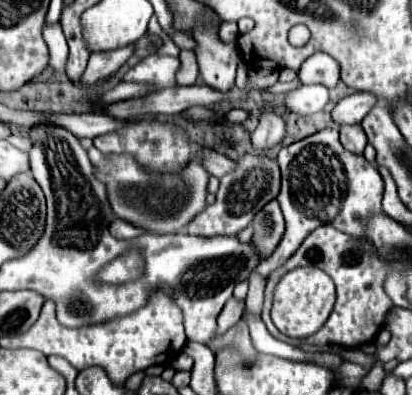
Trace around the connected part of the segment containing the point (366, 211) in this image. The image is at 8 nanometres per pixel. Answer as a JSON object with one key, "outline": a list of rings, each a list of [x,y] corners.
{"outline":[[[325,128],[317,134],[311,134],[291,146],[279,150],[277,156],[281,168],[281,192],[277,196],[287,230],[277,246],[277,252],[269,260],[263,260],[255,272],[265,280],[277,268],[281,268],[301,246],[305,236],[319,228],[321,224],[329,224],[349,236],[367,238],[365,222],[369,216],[381,212],[383,198],[383,178],[377,166],[369,164],[363,156],[351,154],[339,142],[337,128]]]}

